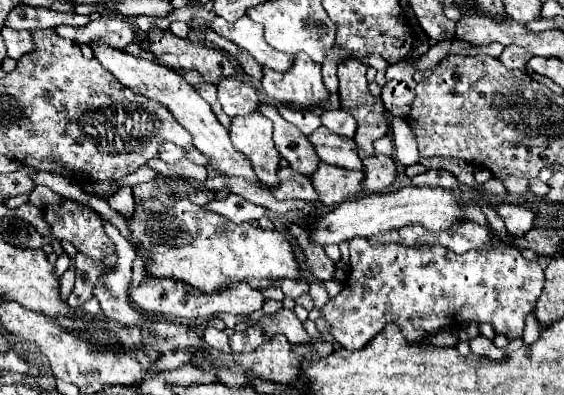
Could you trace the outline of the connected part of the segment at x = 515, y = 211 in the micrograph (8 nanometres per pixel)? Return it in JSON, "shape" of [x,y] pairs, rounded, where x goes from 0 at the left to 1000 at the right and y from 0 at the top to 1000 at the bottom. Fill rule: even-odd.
{"shape":[[[894,514],[894,519],[883,519],[879,534],[887,539],[887,549],[894,554],[897,565],[897,580],[904,595],[911,600],[926,600],[929,590],[936,590],[947,570],[947,539],[929,524],[929,519],[911,519],[911,514]]]}

